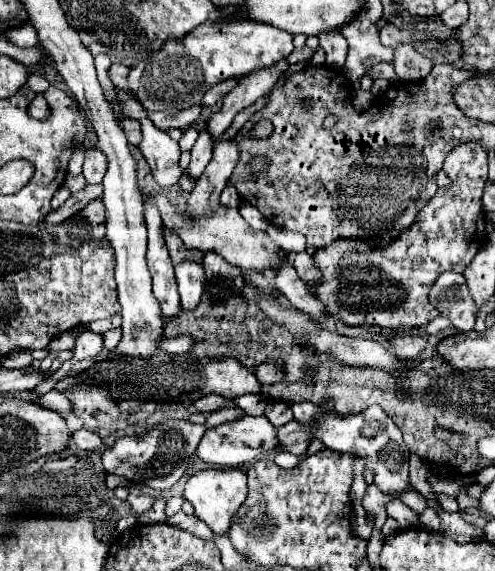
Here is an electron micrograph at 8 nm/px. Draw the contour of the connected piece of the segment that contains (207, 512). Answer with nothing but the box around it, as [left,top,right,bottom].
[183,468,247,534]

